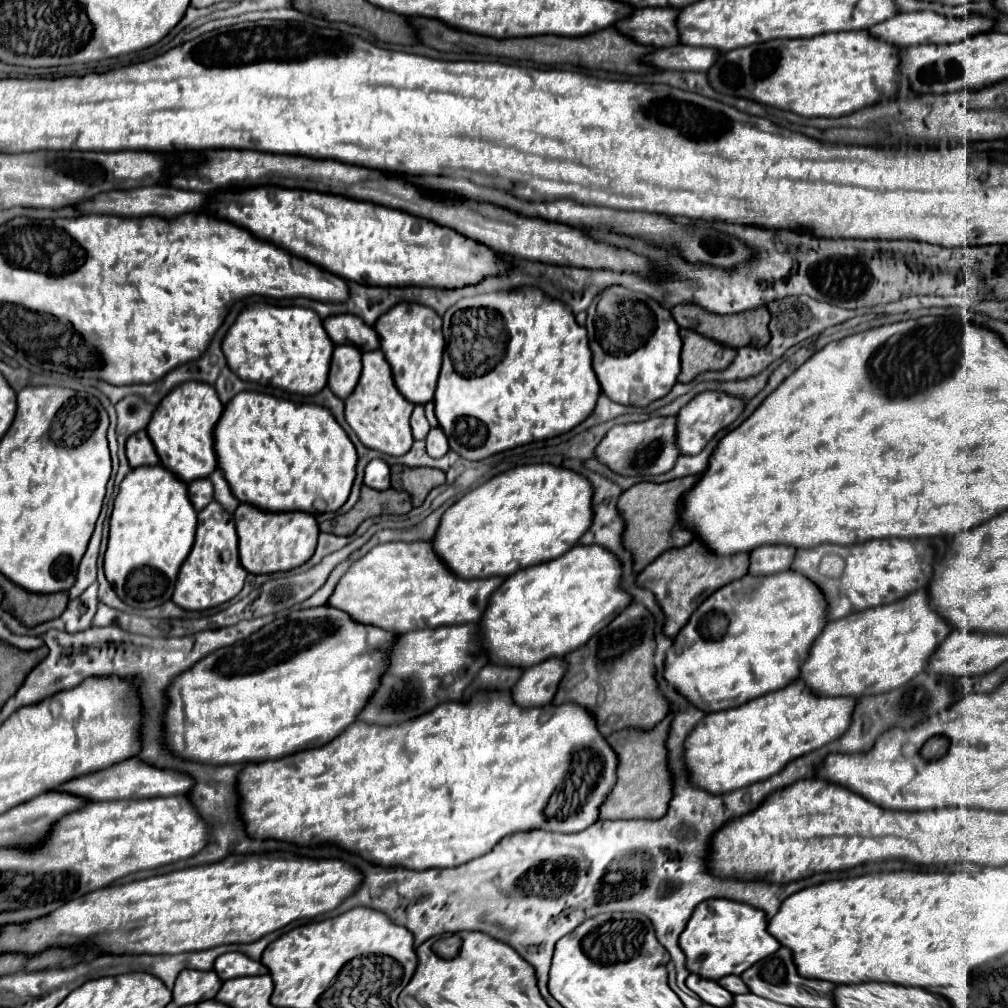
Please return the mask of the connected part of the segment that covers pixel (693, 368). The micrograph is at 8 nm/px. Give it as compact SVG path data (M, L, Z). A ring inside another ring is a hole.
M681 330L683 340L683 352L681 352L681 374L679 382L687 384L701 372L717 372L727 368L735 356L737 350L725 348L723 344L713 344L713 340L705 340L705 336L697 336L697 332L685 332Z

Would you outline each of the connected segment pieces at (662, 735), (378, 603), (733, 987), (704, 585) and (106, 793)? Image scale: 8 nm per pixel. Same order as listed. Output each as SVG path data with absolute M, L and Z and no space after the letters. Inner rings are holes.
M667 716L649 732L637 732L629 728L607 736L607 744L617 754L617 780L599 808L599 820L657 820L665 816L673 796L665 752L669 718L671 716Z
M387 542L375 546L351 564L337 582L327 606L349 612L359 624L405 634L421 628L479 622L489 596L501 584L503 578L463 580L455 576L441 564L431 542Z
M723 976L719 980L719 984L723 988L727 988L731 994L745 994L745 992L749 992L749 988L743 984L743 980L739 976Z
M693 540L685 548L675 548L673 552L663 552L653 564L649 564L649 568L645 568L637 576L637 584L641 588L647 588L653 592L657 604L661 606L661 610L665 614L663 634L667 638L673 638L687 624L689 616L695 612L695 608L705 598L709 598L715 590L723 588L725 584L745 576L747 568L749 568L749 554L717 556L717 554L709 552L699 540ZM651 582L659 584L659 586L651 586Z
M129 758L119 764L113 764L111 768L105 768L105 772L93 772L87 776L79 776L75 780L69 780L67 784L61 784L53 790L81 796L89 802L105 802L105 800L127 800L127 798L157 798L157 796L177 796L187 792L193 786L193 780L189 776L181 776L173 770L159 770L149 764L141 764L141 760Z

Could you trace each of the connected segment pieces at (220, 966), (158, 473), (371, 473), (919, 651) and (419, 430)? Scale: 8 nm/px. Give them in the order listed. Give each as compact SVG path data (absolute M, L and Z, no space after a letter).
M229 952L229 954L223 954L215 960L215 972L219 974L219 978L225 982L225 980L231 980L231 978L241 978L241 976L257 976L257 974L269 974L269 970L241 954L241 952Z
M141 466L131 470L121 482L109 522L109 544L105 552L105 576L117 596L131 608L155 608L171 600L179 568L191 552L197 528L197 512L187 498L187 484L181 484L165 466Z
M371 460L365 468L365 486L375 490L389 488L389 466L383 460Z
M927 590L913 592L907 600L869 608L827 624L811 644L799 680L817 696L863 698L891 692L923 672L933 648L951 632L951 626L929 606Z
M417 404L413 414L411 414L411 428L413 428L413 438L415 440L425 440L429 428L431 428L427 418L425 418L425 410L423 410L421 404Z

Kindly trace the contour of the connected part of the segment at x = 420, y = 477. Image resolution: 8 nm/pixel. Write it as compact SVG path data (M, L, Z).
M401 464L391 466L391 486L393 486L395 490L407 492L407 494L411 496L411 500L413 500L413 506L421 506L423 500L425 500L425 496L427 496L435 486L441 486L441 484L445 484L445 474L443 474L441 470L437 470L437 468L405 468L405 466L401 466Z

